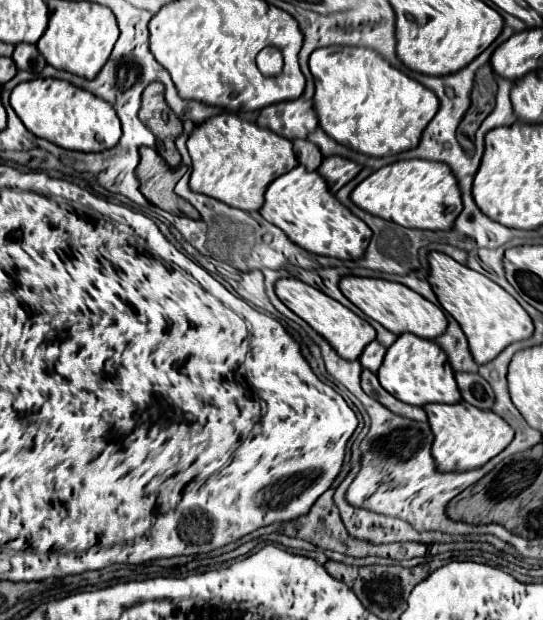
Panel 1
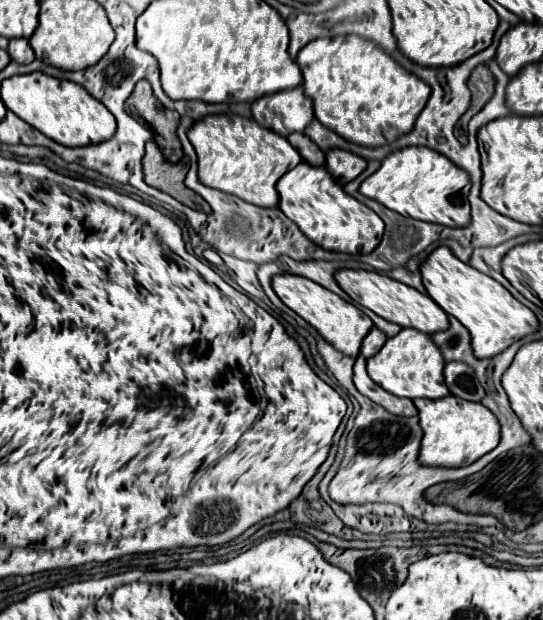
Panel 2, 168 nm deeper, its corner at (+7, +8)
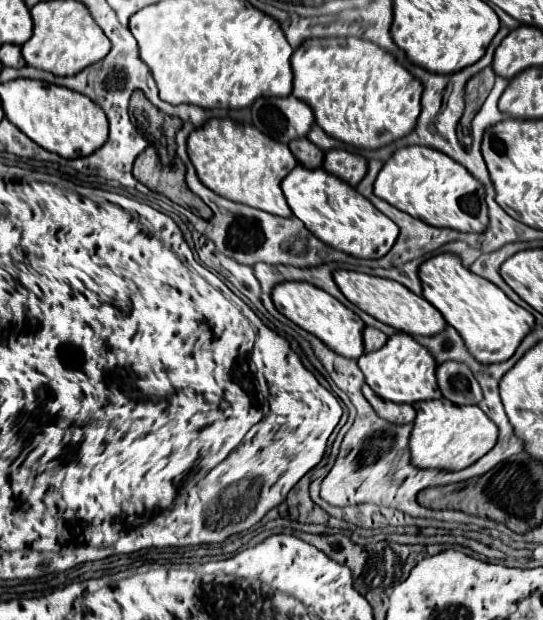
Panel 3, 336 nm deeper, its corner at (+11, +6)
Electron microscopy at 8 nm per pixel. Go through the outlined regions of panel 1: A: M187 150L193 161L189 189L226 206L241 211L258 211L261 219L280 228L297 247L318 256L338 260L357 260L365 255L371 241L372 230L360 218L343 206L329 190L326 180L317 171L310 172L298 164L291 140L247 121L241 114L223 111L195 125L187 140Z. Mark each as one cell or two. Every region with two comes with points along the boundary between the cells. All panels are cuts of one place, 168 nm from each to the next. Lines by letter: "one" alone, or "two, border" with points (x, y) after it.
A: two, border (298, 165), (278, 175), (266, 187), (263, 193), (263, 201), (258, 210)

